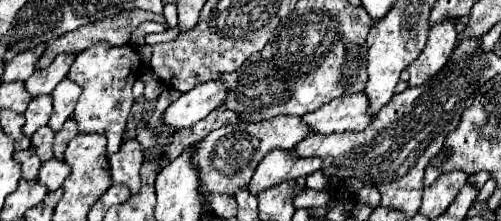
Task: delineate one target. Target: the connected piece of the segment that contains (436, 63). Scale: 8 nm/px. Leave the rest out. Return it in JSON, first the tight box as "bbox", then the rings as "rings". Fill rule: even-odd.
{"bbox":[408,19,458,85],"rings":[[[444,19],[430,29],[424,51],[408,67],[410,71],[408,85],[422,85],[426,79],[436,75],[444,67],[458,39],[458,31],[454,25],[456,25],[456,19]]]}

